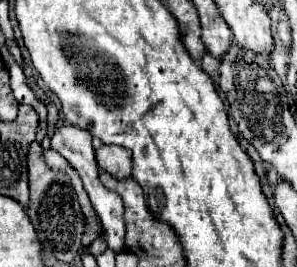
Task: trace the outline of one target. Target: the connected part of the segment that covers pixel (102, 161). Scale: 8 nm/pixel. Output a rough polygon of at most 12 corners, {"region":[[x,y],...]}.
{"region":[[101,145],[97,165],[115,177],[131,175],[131,151]]}

